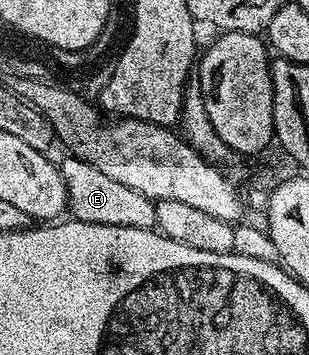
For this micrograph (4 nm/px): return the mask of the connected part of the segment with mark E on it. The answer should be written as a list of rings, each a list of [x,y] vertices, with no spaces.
[[[69,155],[59,168],[65,180],[65,190],[69,196],[67,209],[72,220],[92,225],[136,229],[153,229],[156,226],[157,207],[155,201],[147,195],[140,194],[138,190],[103,175],[98,168],[77,156]]]

